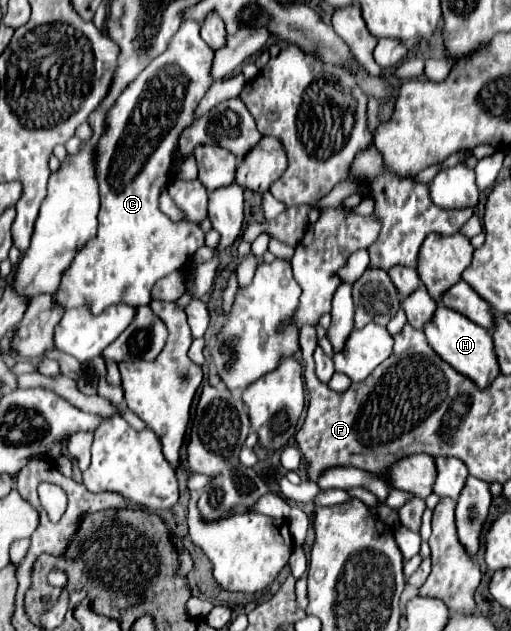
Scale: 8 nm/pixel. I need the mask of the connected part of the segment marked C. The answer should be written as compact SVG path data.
M187 20L181 24L179 32L173 36L169 48L157 56L117 98L109 114L105 116L105 134L95 146L95 178L99 184L101 210L99 228L95 238L91 238L75 256L73 264L61 278L53 300L63 310L87 306L91 314L101 314L107 306L125 302L131 306L145 306L151 302L151 288L159 278L183 268L187 258L191 260L195 250L205 244L203 230L193 222L171 222L159 210L159 196L163 188L173 180L171 162L175 158L175 148L181 130L195 120L195 108L213 84L209 74L213 66L213 50L199 36L199 24Z

